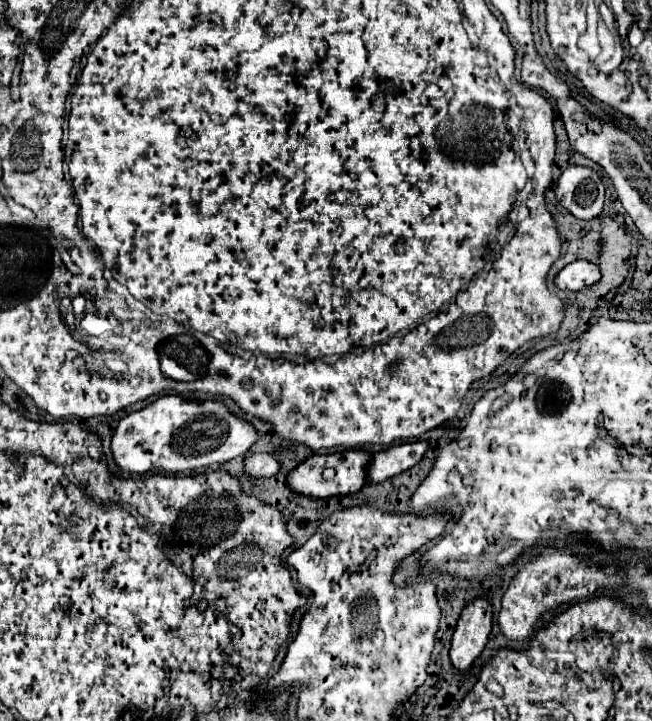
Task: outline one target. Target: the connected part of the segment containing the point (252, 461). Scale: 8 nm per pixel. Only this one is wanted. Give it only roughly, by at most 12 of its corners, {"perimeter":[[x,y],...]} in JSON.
{"perimeter":[[266,453],[244,459],[246,475],[264,479],[274,475],[278,461]]}

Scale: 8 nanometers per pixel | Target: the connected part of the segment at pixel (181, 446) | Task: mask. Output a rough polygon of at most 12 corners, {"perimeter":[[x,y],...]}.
{"perimeter":[[162,395],[120,419],[120,471],[178,475],[244,455],[254,427]]}

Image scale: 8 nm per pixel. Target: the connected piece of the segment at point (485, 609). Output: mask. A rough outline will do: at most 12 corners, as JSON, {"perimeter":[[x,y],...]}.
{"perimeter":[[474,599],[456,625],[450,661],[468,671],[488,643],[492,607]]}

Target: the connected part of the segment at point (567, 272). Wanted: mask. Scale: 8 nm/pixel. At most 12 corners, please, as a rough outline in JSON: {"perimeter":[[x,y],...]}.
{"perimeter":[[574,261],[554,277],[562,291],[580,291],[600,279],[598,265]]}

